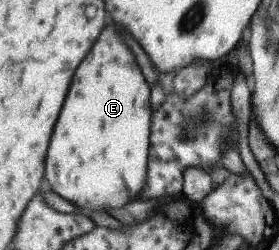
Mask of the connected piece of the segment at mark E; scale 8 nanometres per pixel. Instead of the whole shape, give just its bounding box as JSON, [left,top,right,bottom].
[44,24,151,215]

